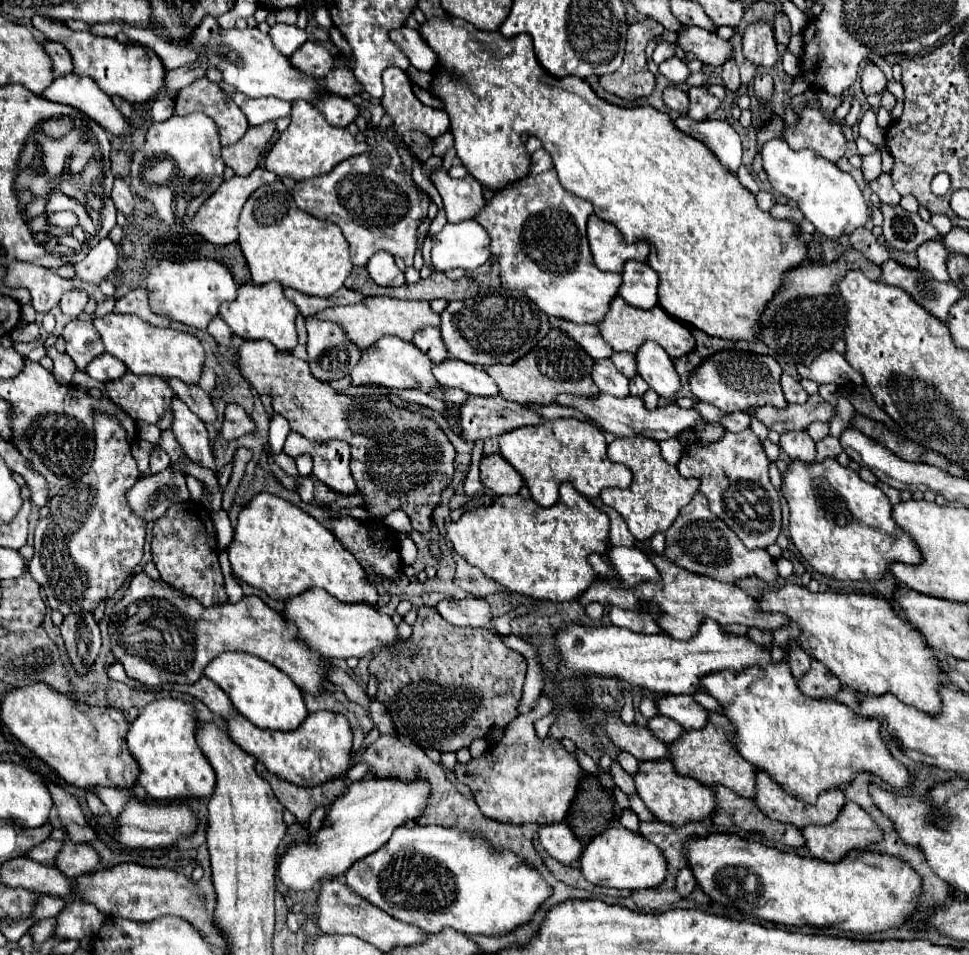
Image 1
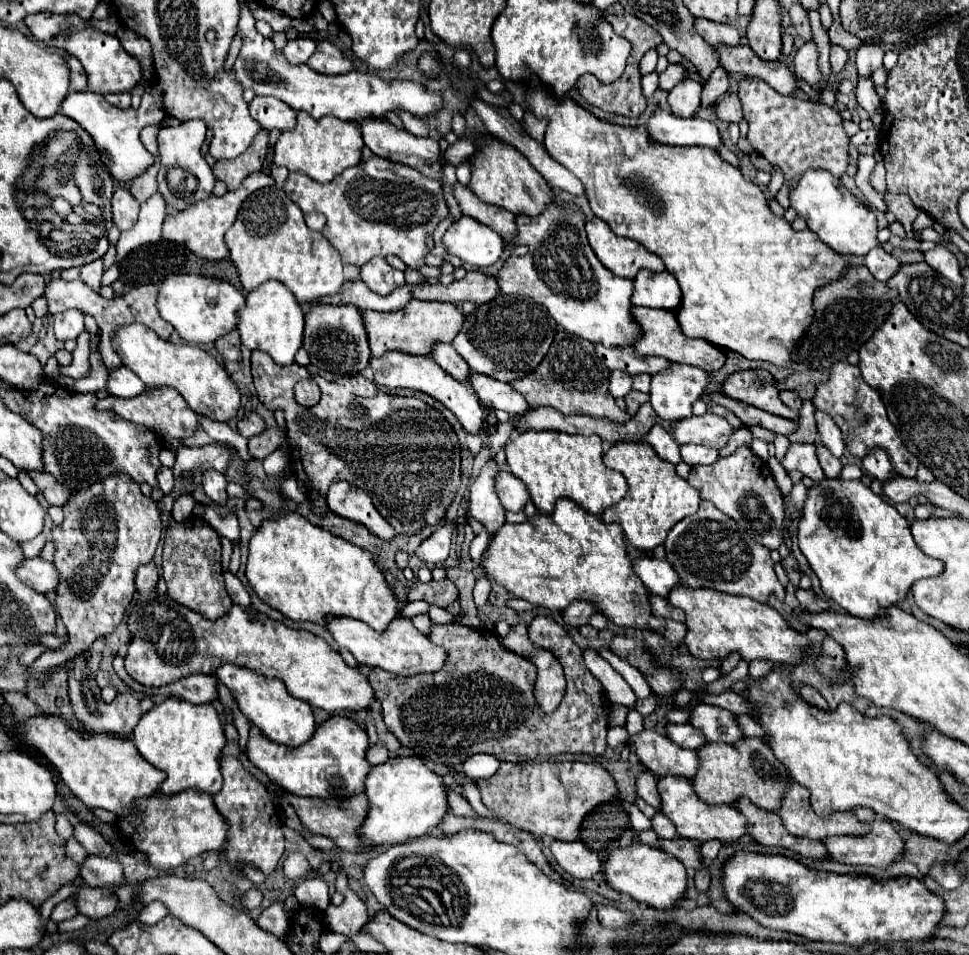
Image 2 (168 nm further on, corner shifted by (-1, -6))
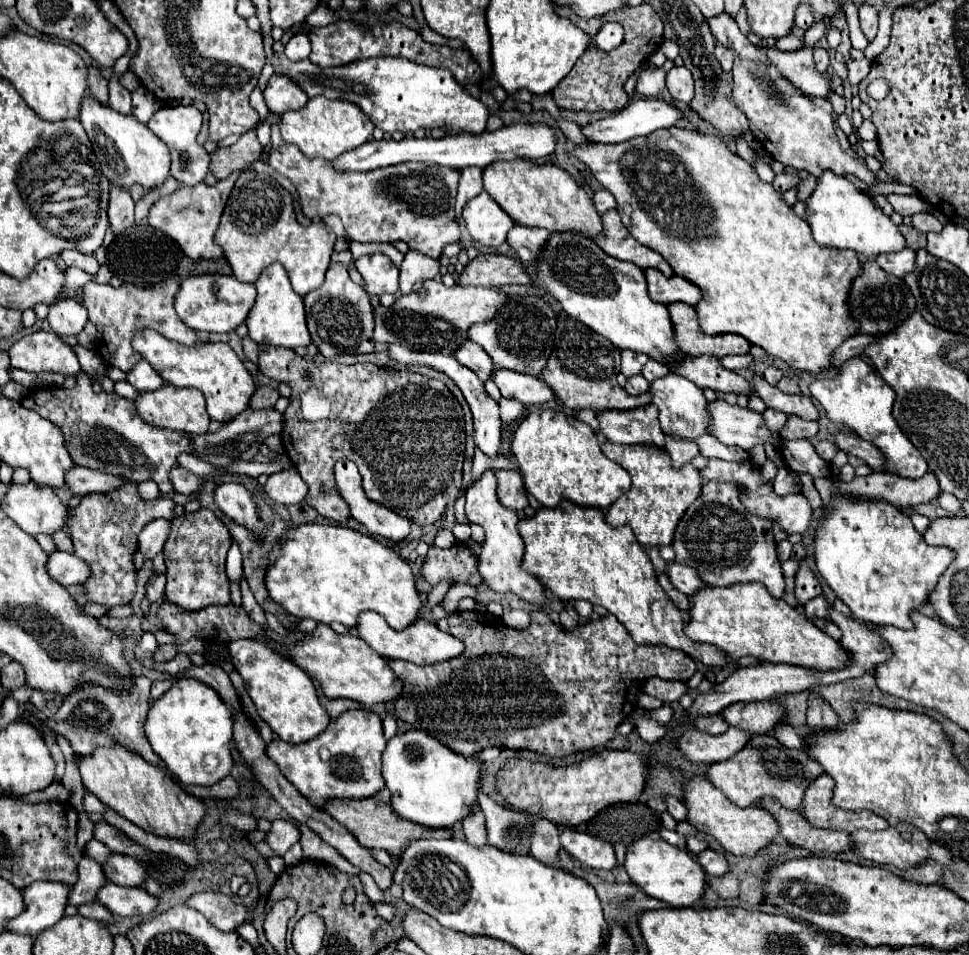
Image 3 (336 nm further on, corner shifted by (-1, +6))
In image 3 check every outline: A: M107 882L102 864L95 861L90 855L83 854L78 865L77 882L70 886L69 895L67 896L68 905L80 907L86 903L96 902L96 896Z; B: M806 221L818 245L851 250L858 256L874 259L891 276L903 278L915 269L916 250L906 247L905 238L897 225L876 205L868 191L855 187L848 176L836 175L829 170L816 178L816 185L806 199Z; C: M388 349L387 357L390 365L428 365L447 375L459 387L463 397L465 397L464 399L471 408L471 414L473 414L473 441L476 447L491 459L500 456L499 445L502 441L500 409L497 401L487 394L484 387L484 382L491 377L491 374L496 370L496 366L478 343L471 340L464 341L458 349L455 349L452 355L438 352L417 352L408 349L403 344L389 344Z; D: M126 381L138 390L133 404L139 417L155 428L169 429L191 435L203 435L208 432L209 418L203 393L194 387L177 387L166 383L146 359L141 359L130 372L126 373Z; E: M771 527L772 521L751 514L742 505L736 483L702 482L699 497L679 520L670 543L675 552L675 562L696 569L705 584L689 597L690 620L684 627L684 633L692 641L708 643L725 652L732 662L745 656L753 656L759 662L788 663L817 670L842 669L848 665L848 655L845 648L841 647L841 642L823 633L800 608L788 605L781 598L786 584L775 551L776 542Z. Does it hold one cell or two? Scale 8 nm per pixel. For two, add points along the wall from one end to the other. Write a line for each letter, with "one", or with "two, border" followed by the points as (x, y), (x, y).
A: one
B: two, border (905, 247), (898, 251), (881, 252), (873, 258)
C: two, border (452, 354), (461, 364), (470, 368), (483, 382)
D: two, border (166, 383), (149, 391), (138, 391)
E: two, border (705, 585), (724, 586), (757, 581), (770, 594), (780, 598)

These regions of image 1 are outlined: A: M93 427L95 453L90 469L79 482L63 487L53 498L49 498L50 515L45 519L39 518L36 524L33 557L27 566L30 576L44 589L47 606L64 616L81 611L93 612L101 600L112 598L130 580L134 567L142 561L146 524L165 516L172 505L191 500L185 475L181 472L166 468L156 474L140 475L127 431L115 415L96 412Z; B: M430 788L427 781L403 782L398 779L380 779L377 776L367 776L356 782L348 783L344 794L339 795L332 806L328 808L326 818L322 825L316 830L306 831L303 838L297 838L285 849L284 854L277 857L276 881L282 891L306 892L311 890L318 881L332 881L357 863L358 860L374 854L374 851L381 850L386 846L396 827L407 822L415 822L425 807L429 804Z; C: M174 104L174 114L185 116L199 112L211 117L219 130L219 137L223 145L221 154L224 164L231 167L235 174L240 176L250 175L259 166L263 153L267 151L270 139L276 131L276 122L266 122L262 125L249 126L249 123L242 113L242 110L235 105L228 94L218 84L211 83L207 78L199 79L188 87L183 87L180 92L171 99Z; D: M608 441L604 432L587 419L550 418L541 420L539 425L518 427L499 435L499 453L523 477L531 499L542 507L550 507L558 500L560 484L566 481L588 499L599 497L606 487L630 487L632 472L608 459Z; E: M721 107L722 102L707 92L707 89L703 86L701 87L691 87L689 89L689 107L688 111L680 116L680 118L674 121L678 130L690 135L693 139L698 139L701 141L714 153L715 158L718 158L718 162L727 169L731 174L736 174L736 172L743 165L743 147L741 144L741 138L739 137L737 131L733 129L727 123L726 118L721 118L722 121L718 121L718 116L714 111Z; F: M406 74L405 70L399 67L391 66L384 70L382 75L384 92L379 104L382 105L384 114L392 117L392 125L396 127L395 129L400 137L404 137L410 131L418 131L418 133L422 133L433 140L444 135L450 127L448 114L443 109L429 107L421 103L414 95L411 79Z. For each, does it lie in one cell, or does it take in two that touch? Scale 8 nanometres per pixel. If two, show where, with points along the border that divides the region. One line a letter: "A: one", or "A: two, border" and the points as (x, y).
A: two, border (140, 475), (125, 491), (124, 498), (129, 508), (145, 524)
B: one
C: two, border (249, 126), (237, 141), (223, 146)
D: one
E: two, border (685, 113), (695, 120), (703, 120), (713, 116)
F: one

